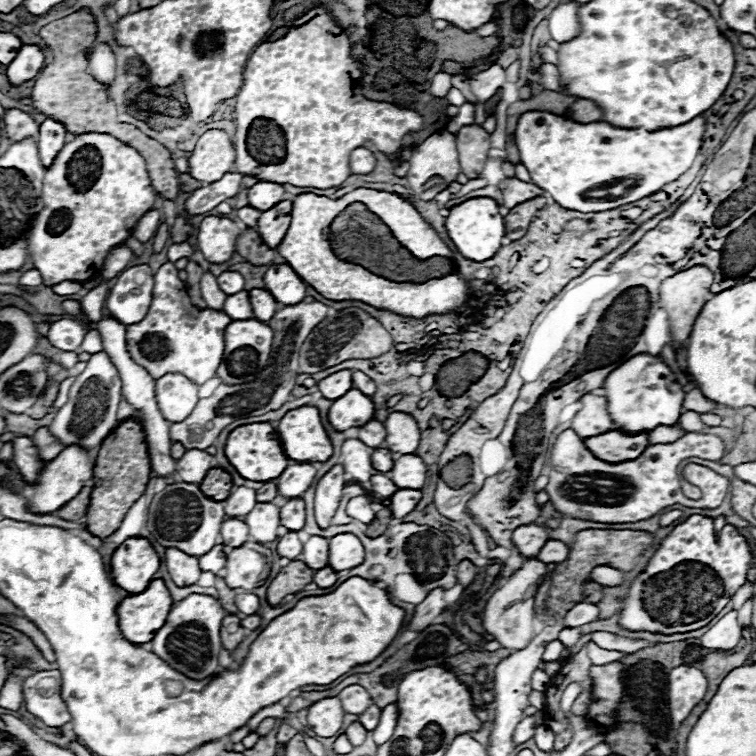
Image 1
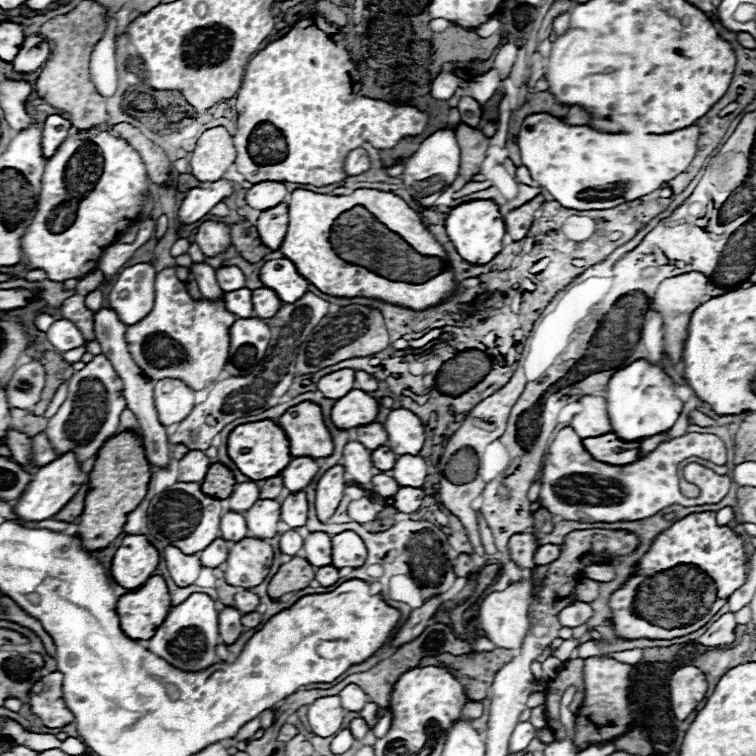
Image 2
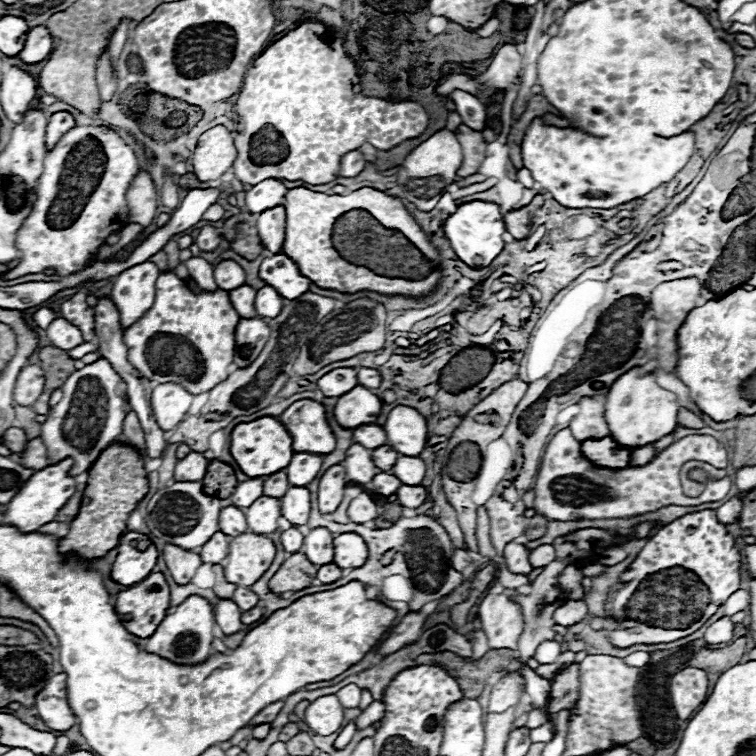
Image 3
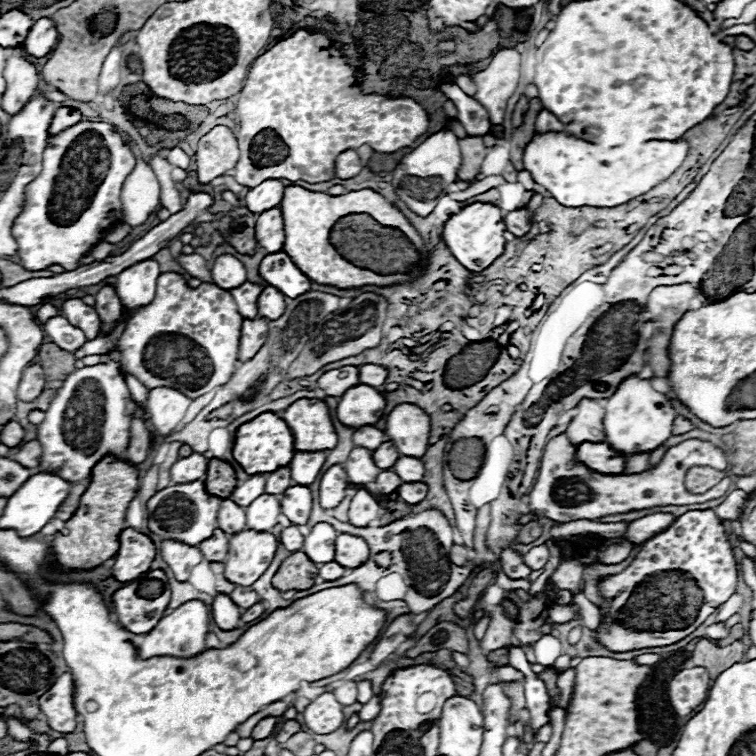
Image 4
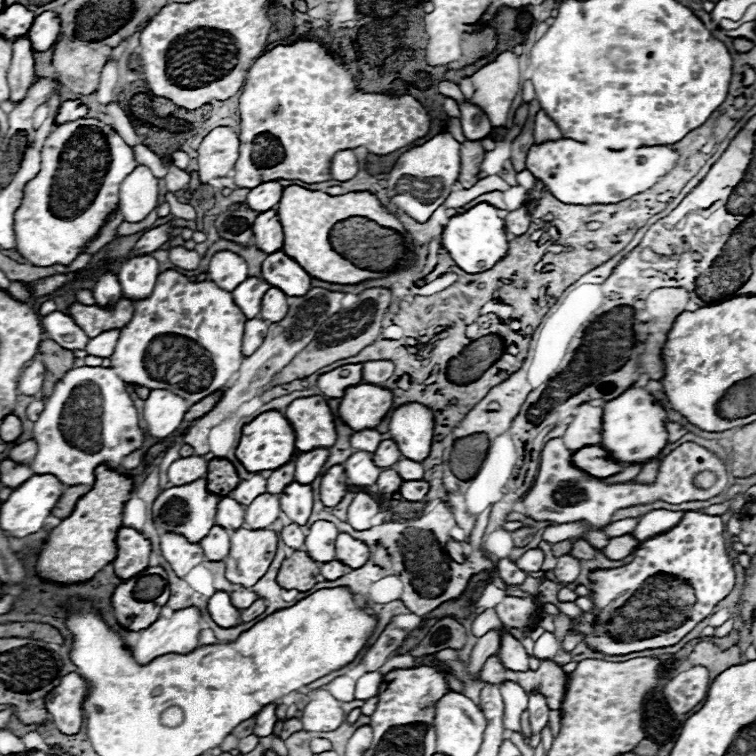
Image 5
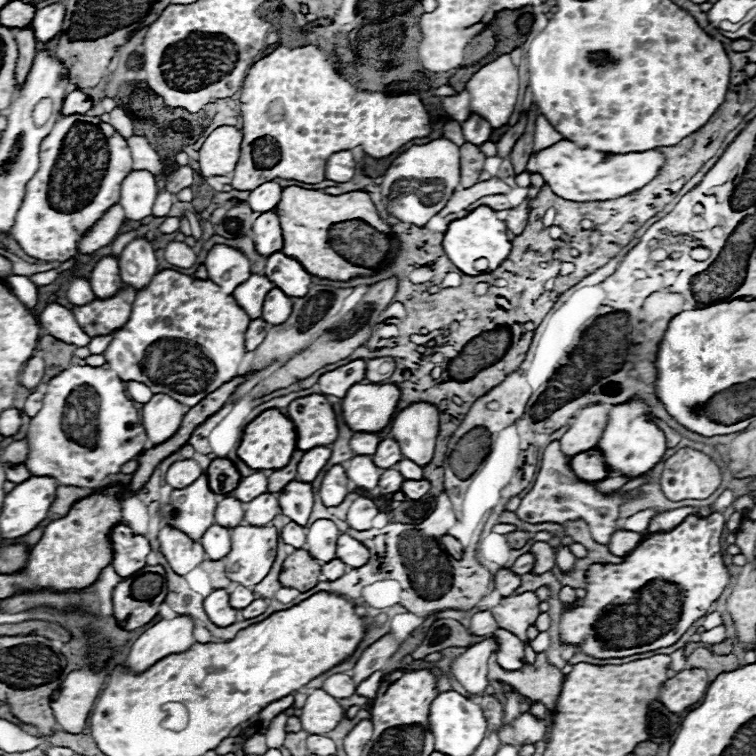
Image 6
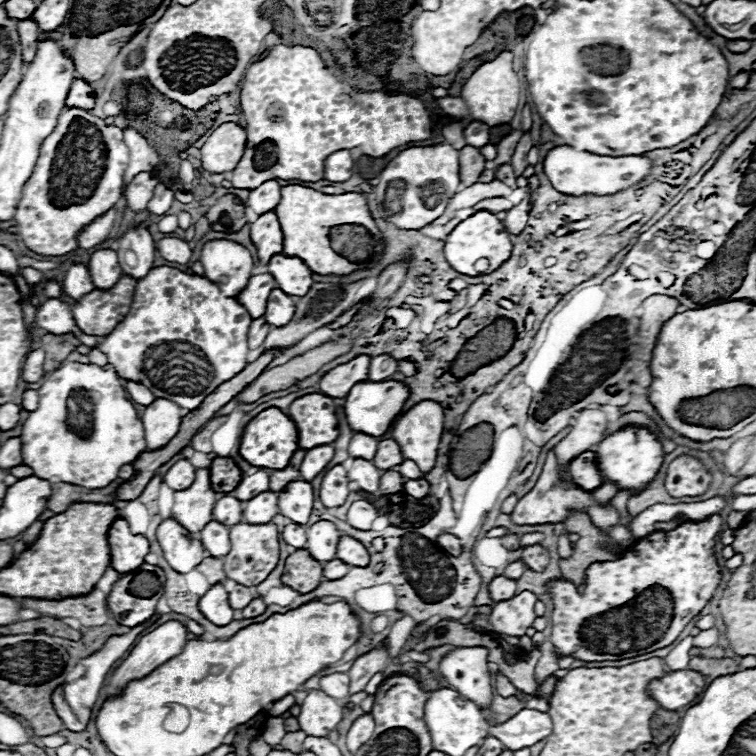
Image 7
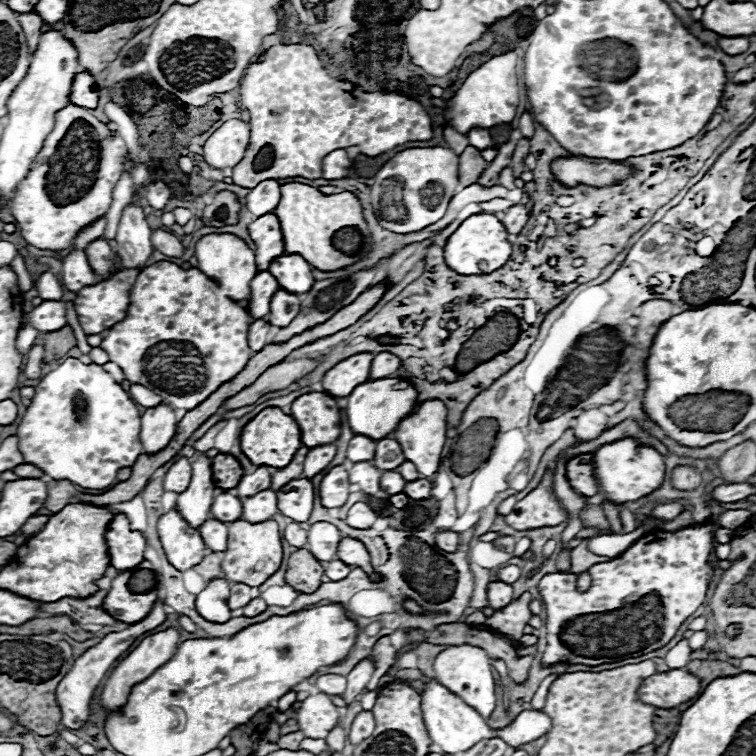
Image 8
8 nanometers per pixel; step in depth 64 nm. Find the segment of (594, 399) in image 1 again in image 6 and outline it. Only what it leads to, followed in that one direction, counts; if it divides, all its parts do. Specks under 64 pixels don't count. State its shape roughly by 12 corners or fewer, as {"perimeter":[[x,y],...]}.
{"perimeter":[[586,406],[560,438],[562,452],[574,456],[594,448],[608,412]]}

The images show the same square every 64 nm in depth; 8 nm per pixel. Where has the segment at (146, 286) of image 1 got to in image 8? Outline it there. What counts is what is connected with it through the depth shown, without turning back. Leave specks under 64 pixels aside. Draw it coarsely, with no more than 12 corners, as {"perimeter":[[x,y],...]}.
{"perimeter":[[140,204],[124,208],[116,234],[122,268],[148,266],[154,252]]}

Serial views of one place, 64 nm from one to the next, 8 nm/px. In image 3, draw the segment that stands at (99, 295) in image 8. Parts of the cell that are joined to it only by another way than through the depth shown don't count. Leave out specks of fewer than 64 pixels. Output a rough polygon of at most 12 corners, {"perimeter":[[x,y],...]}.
{"perimeter":[[83,283],[62,304],[62,318],[82,328],[84,342],[94,340],[94,310],[86,304]]}

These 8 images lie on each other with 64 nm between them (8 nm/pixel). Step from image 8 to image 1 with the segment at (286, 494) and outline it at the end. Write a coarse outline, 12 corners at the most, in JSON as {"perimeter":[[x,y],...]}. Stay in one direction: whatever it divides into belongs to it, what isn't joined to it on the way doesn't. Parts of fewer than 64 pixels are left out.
{"perimeter":[[302,498],[288,500],[280,508],[280,524],[288,530],[304,526]]}

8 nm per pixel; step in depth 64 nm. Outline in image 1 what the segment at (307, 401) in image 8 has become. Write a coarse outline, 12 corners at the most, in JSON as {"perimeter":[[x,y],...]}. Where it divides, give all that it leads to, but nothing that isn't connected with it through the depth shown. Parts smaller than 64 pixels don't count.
{"perimeter":[[318,408],[290,410],[276,426],[294,462],[326,462],[332,442]]}

